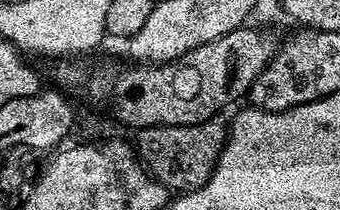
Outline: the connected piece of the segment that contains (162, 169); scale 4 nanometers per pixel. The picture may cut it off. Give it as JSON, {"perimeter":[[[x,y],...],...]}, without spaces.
{"perimeter":[[[222,118],[205,120],[199,124],[157,124],[137,133],[136,151],[146,171],[167,190],[193,190],[202,188],[214,173],[227,135],[228,124]]]}

